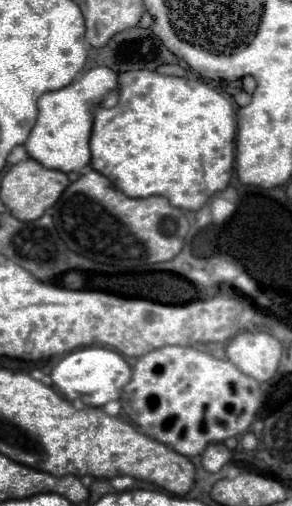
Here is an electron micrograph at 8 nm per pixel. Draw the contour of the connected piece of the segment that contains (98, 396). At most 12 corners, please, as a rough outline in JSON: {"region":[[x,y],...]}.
{"region":[[89,346],[63,356],[53,386],[85,406],[121,398],[131,368]]}

